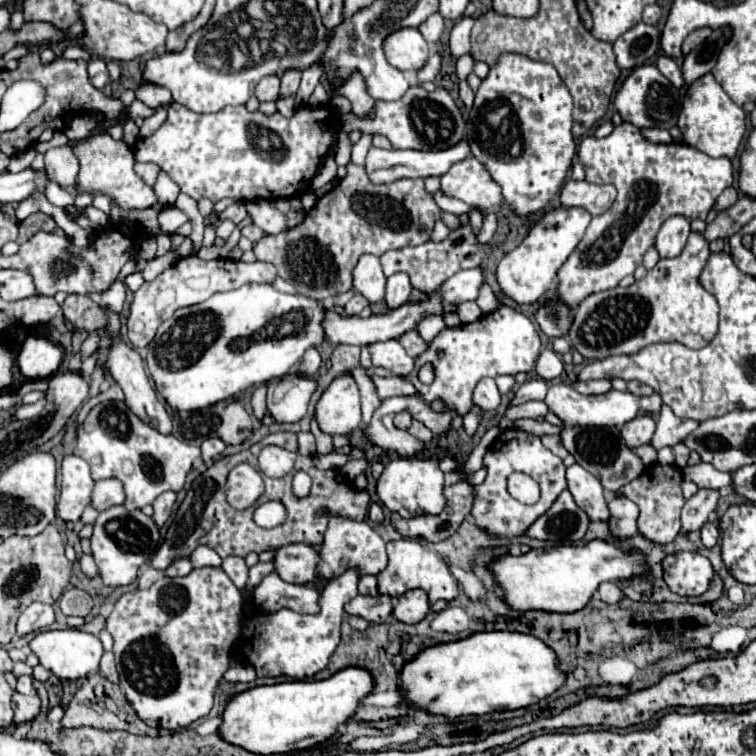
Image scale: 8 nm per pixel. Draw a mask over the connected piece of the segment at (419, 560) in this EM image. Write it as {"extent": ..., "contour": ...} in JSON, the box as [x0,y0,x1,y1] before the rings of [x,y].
{"extent":[378,539,458,603],"contour":[[[400,539],[400,541],[390,541],[388,543],[388,567],[378,575],[378,587],[382,595],[390,597],[400,597],[410,589],[424,589],[430,603],[444,599],[452,601],[458,597],[458,583],[452,577],[448,565],[440,559],[438,553],[428,551],[414,539]]]}

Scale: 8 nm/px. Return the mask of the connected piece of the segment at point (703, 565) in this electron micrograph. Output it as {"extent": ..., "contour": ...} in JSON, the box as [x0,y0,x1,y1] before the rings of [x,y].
{"extent":[662,551,714,597],"contour":[[[678,551],[678,555],[666,555],[666,563],[662,563],[662,569],[662,577],[668,589],[686,597],[702,595],[714,575],[710,561],[694,551]]]}

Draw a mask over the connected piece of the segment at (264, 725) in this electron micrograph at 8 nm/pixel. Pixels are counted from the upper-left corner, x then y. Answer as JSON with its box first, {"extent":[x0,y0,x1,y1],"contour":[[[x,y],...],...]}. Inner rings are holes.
{"extent":[220,667,374,753],"contour":[[[344,667],[322,681],[286,681],[262,685],[236,695],[222,719],[220,735],[252,753],[288,753],[308,749],[330,739],[362,705],[362,699],[374,689],[374,677],[362,667]]]}

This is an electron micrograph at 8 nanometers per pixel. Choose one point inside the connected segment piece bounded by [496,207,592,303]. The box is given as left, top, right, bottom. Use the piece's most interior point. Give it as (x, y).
(525, 274)

